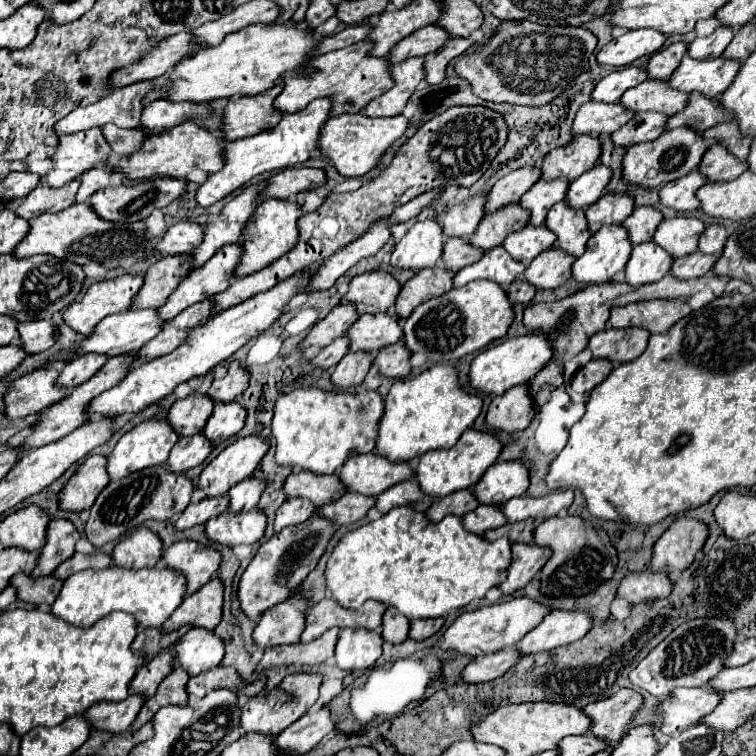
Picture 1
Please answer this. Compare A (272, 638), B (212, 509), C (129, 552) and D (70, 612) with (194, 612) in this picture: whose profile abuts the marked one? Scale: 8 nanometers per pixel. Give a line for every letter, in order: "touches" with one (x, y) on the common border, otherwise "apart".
A: apart
B: apart
C: apart
D: touches (172, 613)

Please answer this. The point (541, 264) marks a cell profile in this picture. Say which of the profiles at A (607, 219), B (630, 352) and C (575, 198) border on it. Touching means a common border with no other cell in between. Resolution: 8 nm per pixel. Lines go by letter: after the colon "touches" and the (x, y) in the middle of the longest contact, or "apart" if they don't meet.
A: apart
B: apart
C: apart

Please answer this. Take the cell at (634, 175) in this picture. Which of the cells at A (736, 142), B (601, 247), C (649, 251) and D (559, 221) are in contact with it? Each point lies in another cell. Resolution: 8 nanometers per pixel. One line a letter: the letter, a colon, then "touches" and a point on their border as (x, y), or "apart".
A: touches (704, 138)
B: apart
C: apart
D: apart

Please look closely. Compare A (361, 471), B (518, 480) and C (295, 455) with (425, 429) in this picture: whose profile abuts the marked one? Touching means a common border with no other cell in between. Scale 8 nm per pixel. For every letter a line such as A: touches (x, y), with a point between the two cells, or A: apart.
A: touches (389, 460)
B: apart
C: touches (376, 425)

